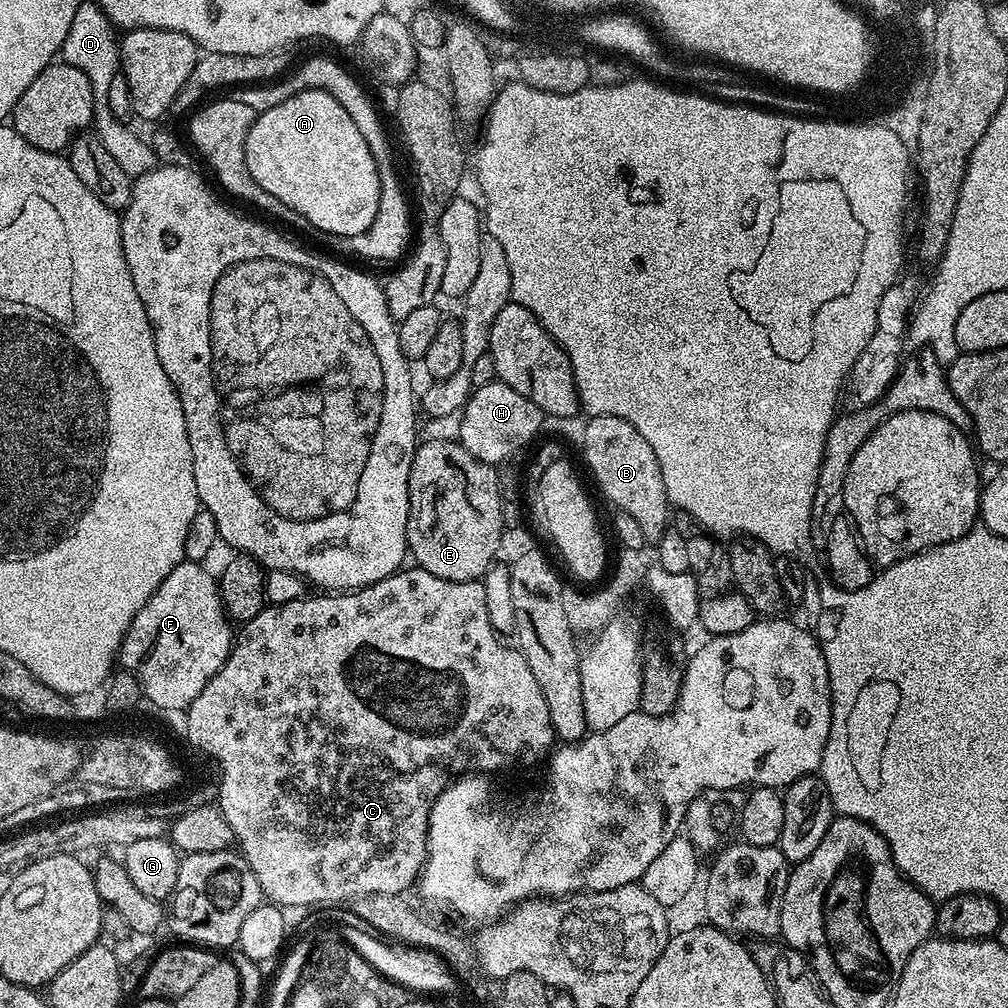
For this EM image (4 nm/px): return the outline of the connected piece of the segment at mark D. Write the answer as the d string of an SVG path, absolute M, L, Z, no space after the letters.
M81 2L78 6L74 22L70 22L70 30L66 30L62 60L63 63L82 70L82 74L90 78L90 86L96 99L94 134L114 157L114 162L118 162L118 166L122 166L122 170L126 170L126 174L133 178L157 167L158 161L151 143L145 137L143 140L138 133L131 132L129 125L117 118L106 102L106 94L110 94L110 82L121 71L120 46L117 29L98 11L95 3Z

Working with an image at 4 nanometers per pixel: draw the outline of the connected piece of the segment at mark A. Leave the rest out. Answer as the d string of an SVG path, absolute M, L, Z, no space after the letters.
M308 88L305 92L294 94L290 98L286 98L286 102L257 115L256 120L250 126L250 134L246 138L246 170L250 174L250 178L254 178L254 182L258 182L258 186L262 186L262 190L266 190L266 194L274 194L274 198L278 198L278 202L282 202L287 208L294 210L301 221L305 220L306 223L313 224L318 231L324 232L323 234L328 236L362 234L374 222L374 214L378 214L380 169L377 157L373 156L370 146L366 146L366 138L362 138L358 126L354 126L354 118L350 118L350 114L346 114L342 102L338 102L338 98L334 98L324 88Z

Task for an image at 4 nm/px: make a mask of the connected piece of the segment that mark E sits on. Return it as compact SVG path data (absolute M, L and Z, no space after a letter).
M455 439L428 440L417 443L408 479L408 550L411 559L434 578L450 582L480 580L497 559L500 539L506 536L503 524L503 502L497 469L484 464L467 452Z

